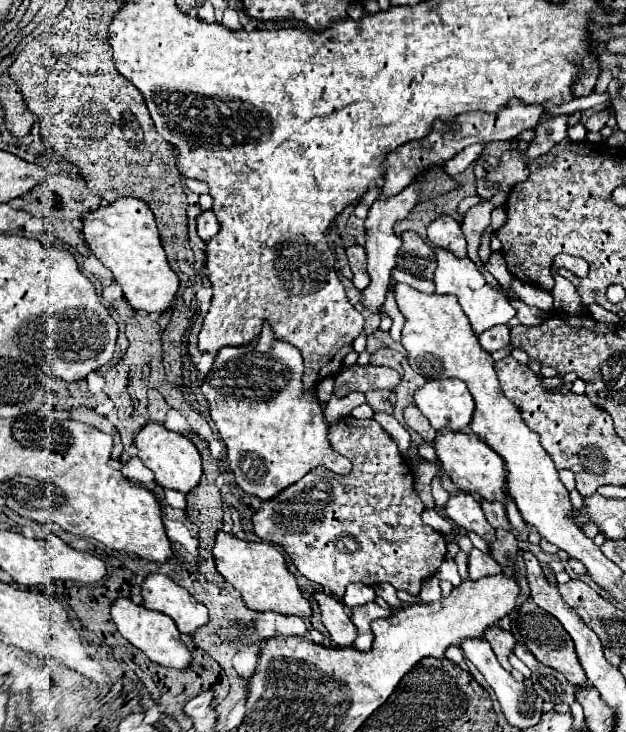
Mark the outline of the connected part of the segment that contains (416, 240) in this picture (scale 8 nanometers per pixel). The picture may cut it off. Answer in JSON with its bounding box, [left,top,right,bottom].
[396,232,436,280]

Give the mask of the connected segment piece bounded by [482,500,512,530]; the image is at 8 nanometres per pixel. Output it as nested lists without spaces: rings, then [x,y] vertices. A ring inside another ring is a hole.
[[[482,502],[482,508],[484,508],[484,514],[486,514],[486,520],[494,526],[494,528],[506,528],[506,530],[512,530],[510,528],[510,522],[506,518],[506,508],[498,502]]]

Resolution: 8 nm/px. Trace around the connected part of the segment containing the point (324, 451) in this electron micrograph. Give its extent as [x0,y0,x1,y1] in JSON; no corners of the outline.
[202,322,352,500]

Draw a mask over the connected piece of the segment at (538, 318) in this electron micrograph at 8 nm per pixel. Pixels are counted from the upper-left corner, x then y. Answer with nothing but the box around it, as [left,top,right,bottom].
[508,298,548,326]

